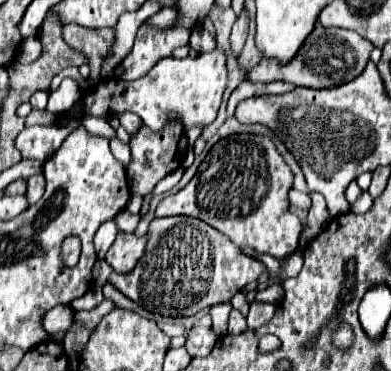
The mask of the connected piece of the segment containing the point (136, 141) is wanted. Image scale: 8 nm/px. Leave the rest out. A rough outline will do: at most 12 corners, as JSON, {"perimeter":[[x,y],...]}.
{"perimeter":[[141,125],[129,139],[131,193],[145,197],[179,169],[183,125]]}

